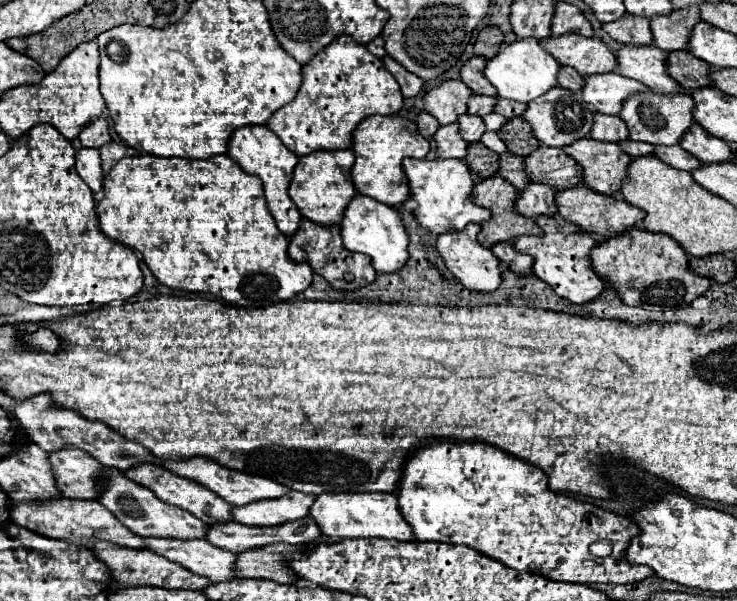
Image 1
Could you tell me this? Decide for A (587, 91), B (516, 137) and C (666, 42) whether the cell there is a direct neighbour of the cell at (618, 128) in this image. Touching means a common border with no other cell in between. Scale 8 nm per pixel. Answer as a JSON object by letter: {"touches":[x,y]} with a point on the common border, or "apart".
{"A":{"touches":[606,113]},"B":"apart","C":"apart"}

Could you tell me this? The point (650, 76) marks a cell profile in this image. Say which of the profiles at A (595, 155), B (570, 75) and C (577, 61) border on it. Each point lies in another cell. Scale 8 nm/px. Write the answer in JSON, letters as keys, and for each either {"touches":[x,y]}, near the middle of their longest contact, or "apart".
{"A":"apart","B":"apart","C":{"touches":[616,60]}}

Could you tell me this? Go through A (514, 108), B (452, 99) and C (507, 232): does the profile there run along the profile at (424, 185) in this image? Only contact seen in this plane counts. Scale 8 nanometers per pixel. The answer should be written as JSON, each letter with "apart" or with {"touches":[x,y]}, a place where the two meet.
{"A":"apart","B":"apart","C":{"touches":[479,204]}}

